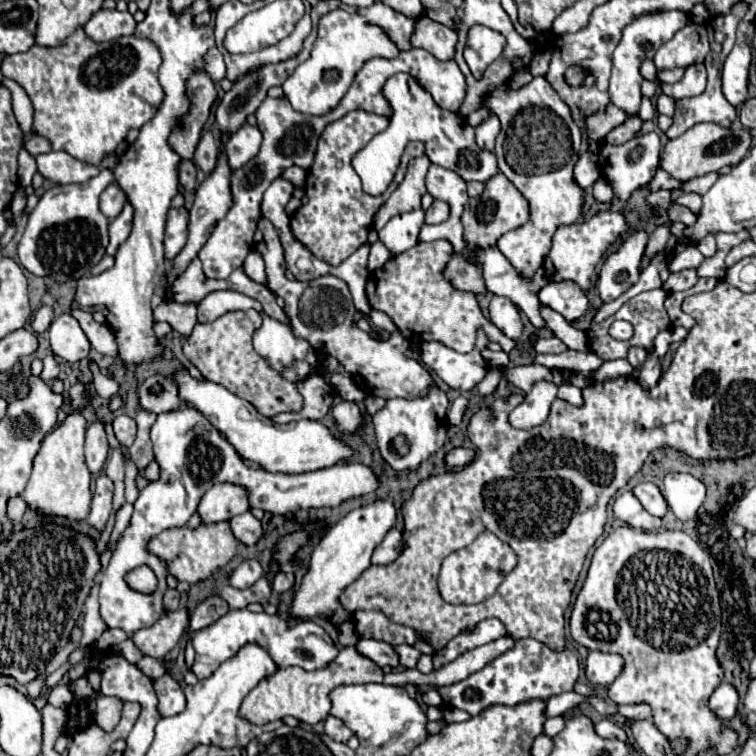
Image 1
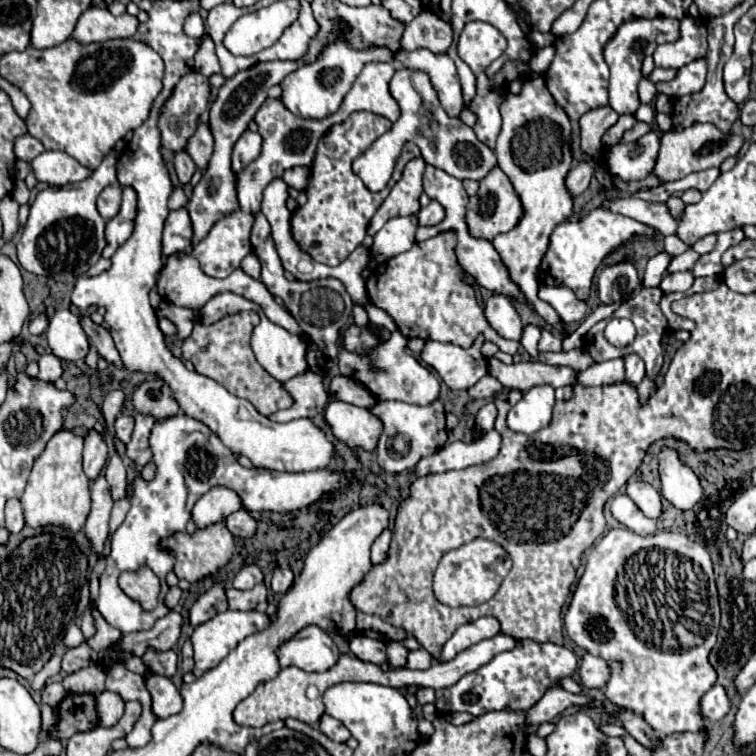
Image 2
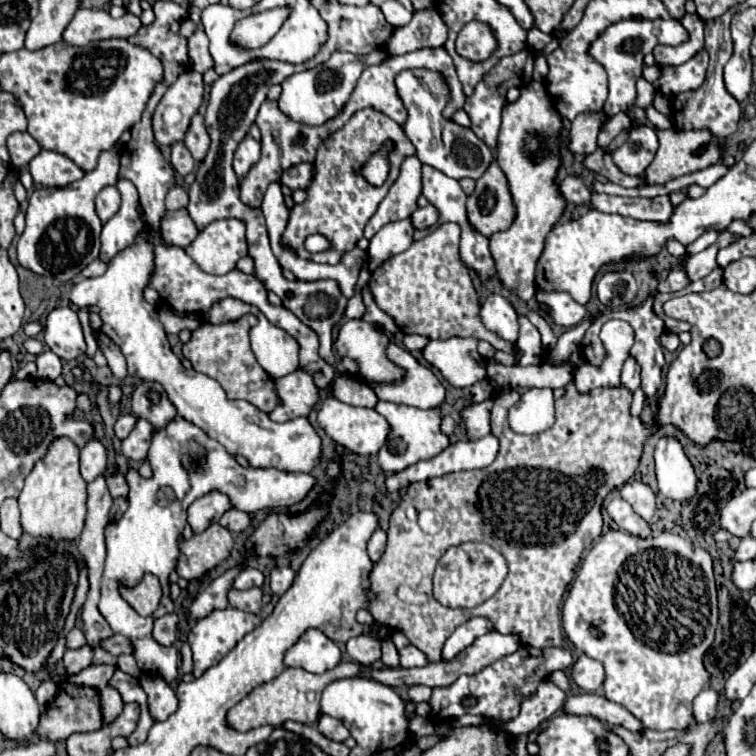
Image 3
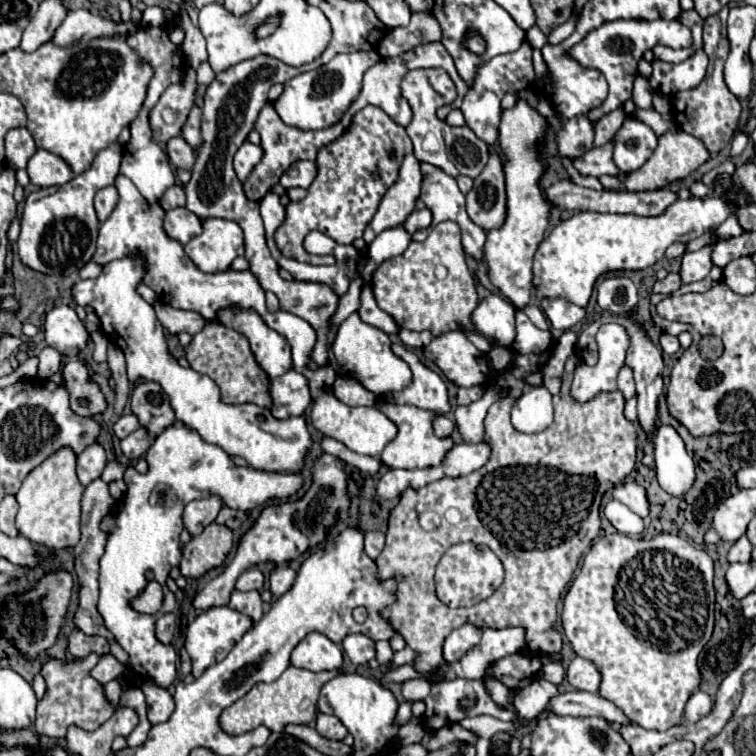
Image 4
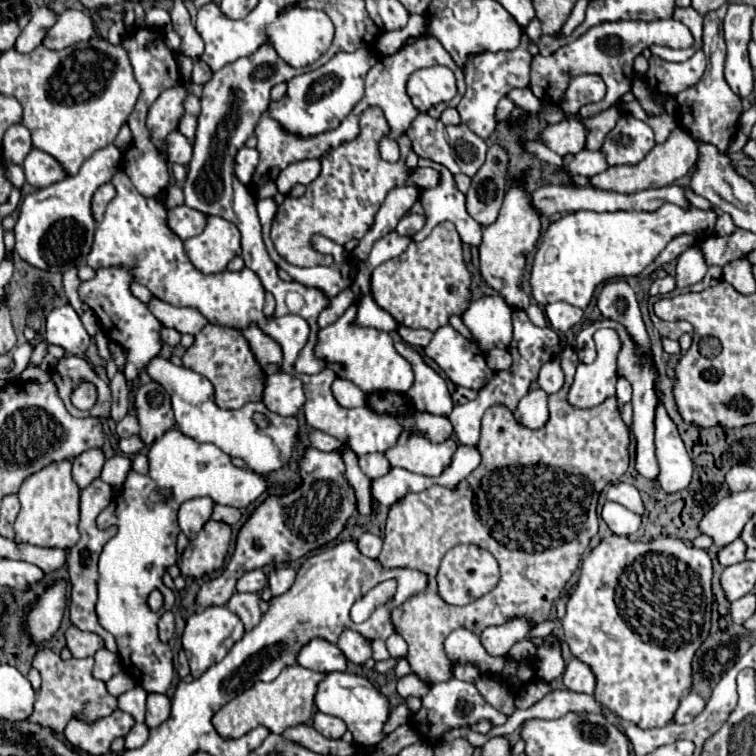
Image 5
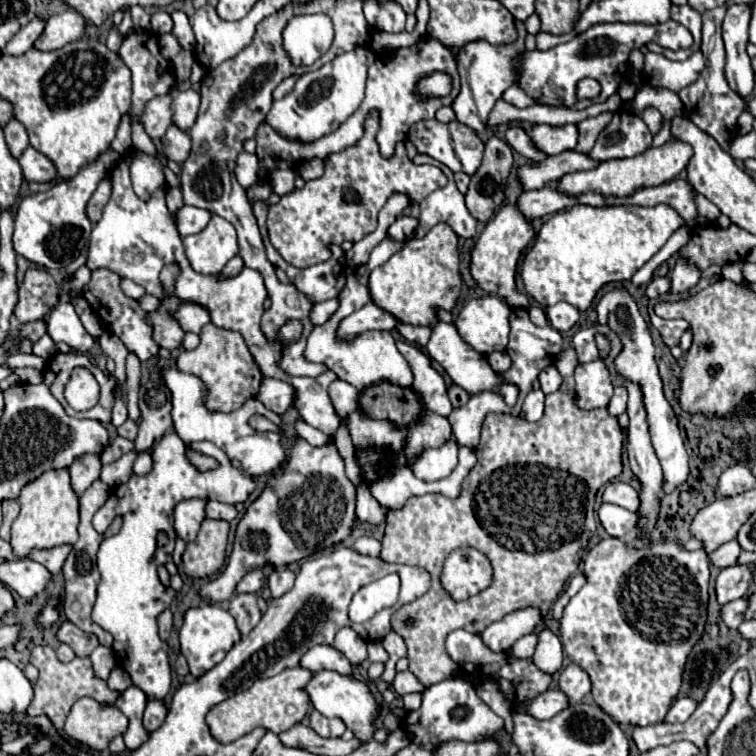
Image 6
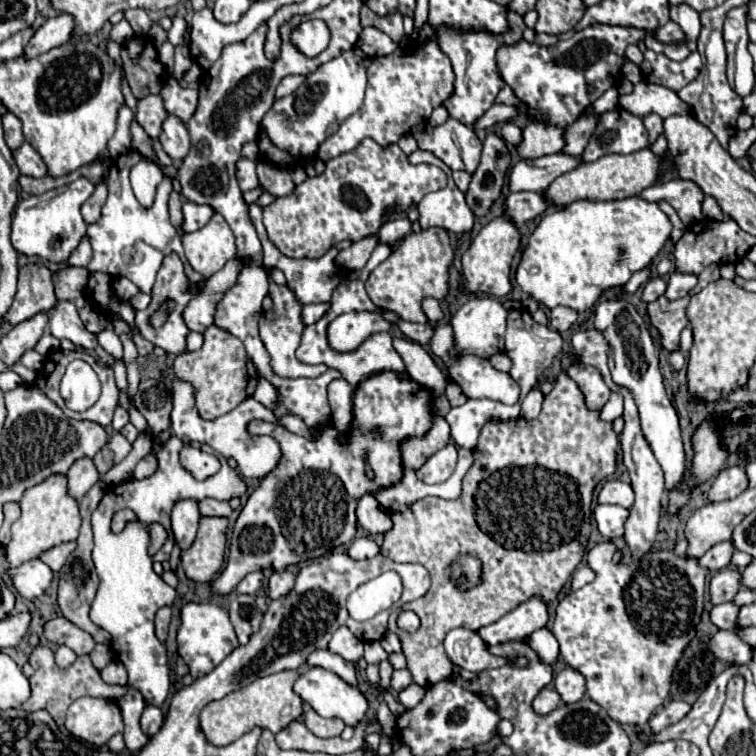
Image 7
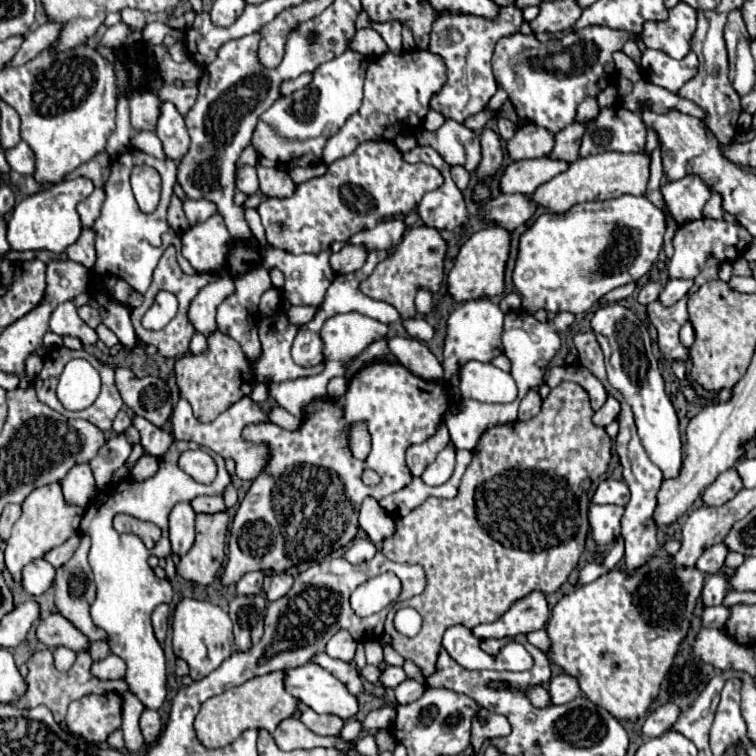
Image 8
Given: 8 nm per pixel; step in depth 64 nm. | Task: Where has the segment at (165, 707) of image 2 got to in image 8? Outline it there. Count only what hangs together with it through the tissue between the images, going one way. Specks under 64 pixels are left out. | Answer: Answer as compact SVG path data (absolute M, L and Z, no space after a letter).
M144 710L142 716L140 716L140 728L142 728L142 734L146 738L146 744L154 744L160 730L162 730L162 722L160 722L160 714L156 710Z

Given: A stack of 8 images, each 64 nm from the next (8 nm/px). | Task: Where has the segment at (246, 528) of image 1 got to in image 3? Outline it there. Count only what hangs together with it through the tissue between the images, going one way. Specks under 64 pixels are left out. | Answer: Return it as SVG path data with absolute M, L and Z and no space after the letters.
M232 508L232 510L228 510L222 518L220 518L220 524L224 526L224 528L228 528L230 532L244 532L246 528L250 528L250 516L246 514L246 512L240 512L240 510L236 510L236 508Z

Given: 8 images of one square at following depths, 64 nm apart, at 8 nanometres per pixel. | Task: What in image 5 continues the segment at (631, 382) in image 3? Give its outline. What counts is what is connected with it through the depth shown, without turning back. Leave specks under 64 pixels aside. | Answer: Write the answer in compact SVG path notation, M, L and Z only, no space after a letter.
M624 376L618 378L616 398L618 398L618 404L620 404L620 406L624 406L626 402L630 402L630 398L632 398L632 386L628 384L628 380L624 380Z

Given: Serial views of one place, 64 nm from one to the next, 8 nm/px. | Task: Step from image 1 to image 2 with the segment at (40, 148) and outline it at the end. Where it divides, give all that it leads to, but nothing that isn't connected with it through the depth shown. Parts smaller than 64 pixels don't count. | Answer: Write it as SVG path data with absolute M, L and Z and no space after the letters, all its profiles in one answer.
M24 134L20 138L16 138L14 142L14 150L16 150L16 156L22 158L22 160L34 160L38 154L42 154L46 148L40 140L36 140L34 136L30 134Z

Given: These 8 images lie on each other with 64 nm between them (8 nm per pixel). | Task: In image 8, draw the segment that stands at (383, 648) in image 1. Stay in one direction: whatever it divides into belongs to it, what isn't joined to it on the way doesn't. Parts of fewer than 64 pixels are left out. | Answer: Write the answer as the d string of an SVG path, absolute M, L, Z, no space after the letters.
M336 632L330 642L326 644L326 654L332 658L340 658L344 662L352 662L356 656L356 640L350 636L350 632Z

